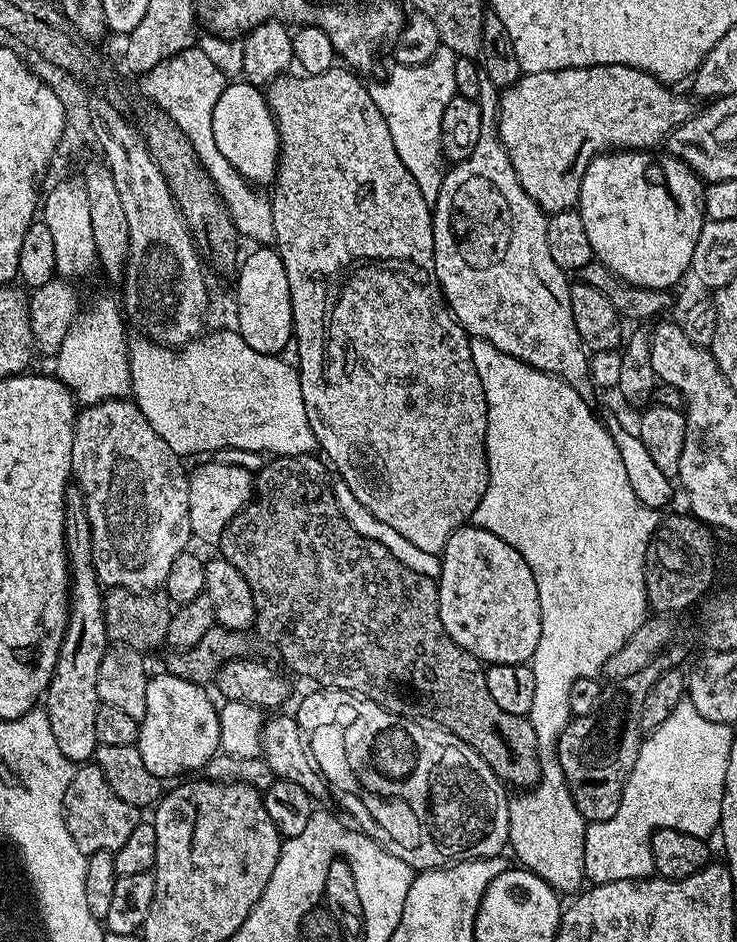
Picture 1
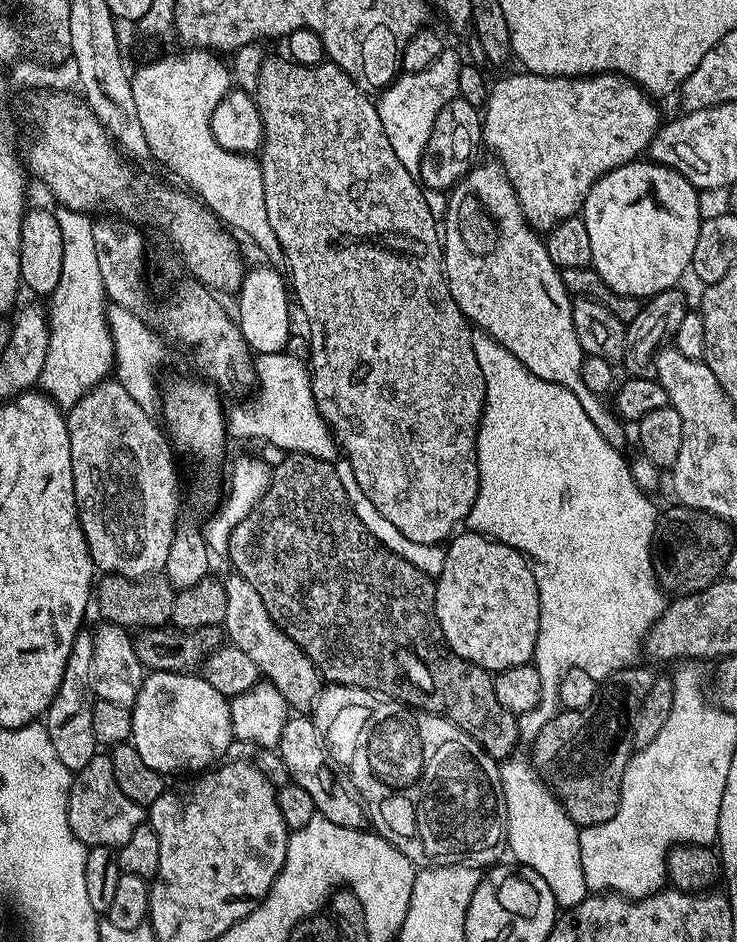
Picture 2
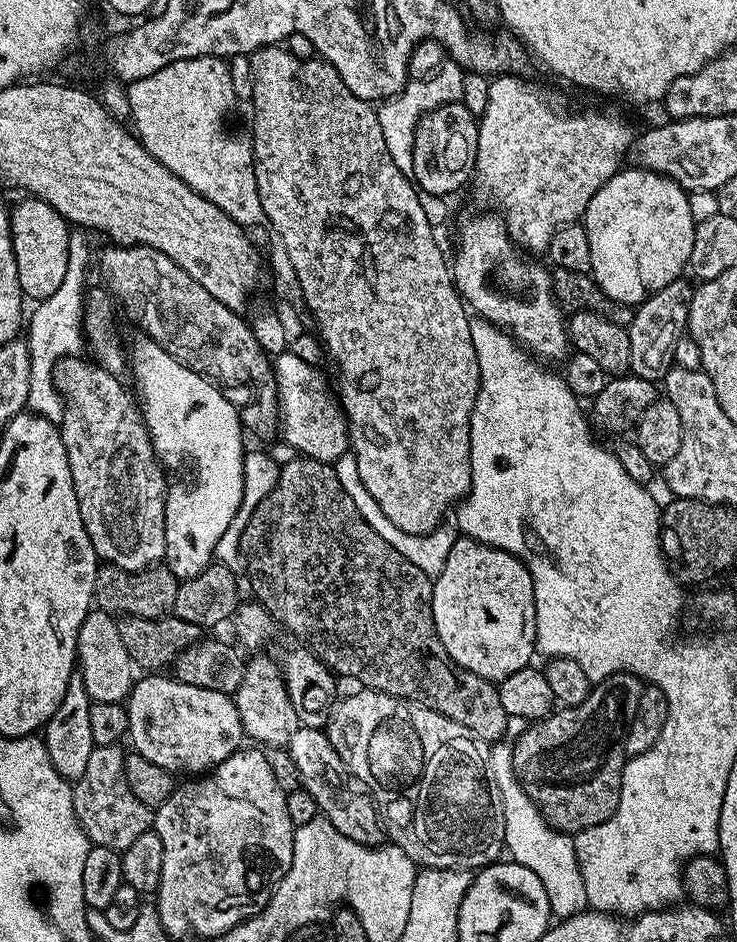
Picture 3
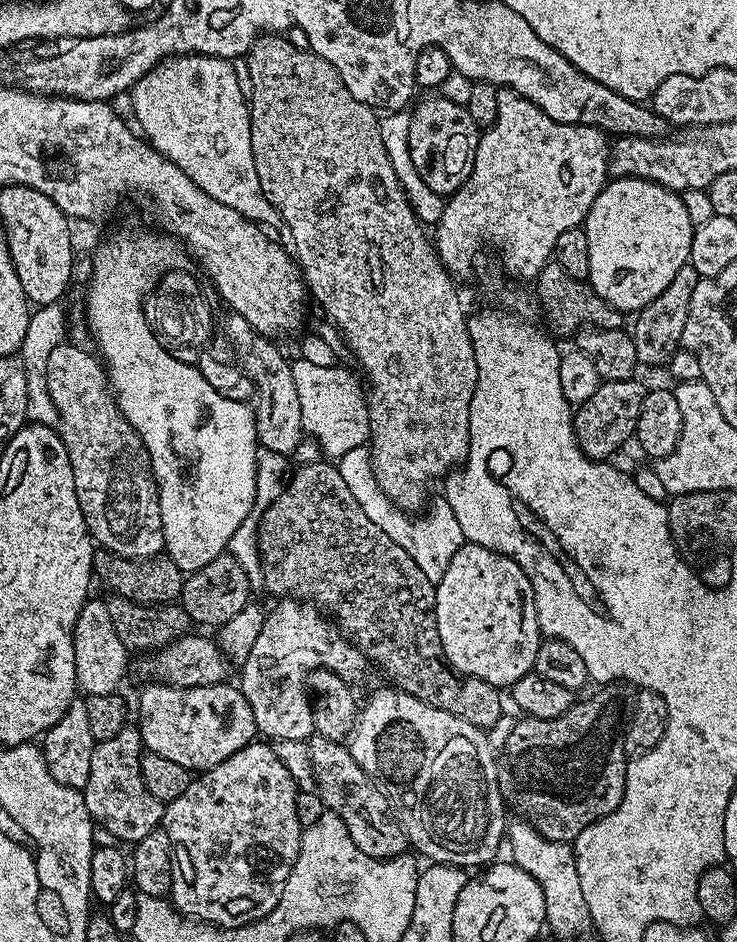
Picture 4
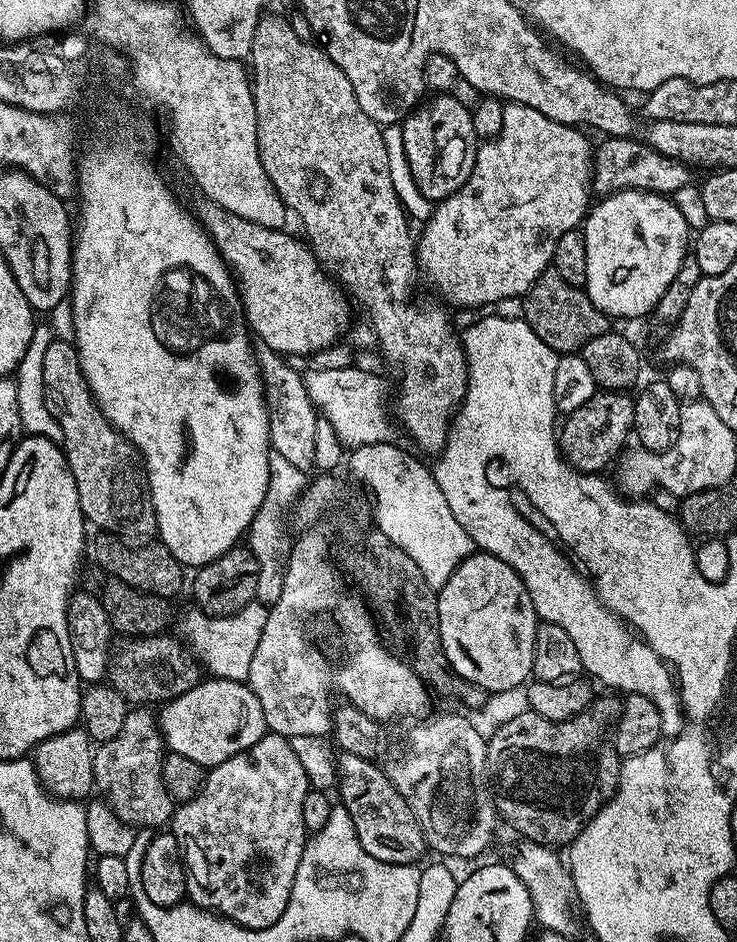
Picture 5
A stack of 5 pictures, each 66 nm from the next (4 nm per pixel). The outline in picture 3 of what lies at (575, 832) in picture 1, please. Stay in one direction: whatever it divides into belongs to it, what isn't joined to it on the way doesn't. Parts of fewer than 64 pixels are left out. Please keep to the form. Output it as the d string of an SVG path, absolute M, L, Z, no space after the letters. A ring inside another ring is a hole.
M508 716L503 736L490 746L490 766L494 768L494 778L498 781L499 794L503 800L503 830L505 851L515 863L526 866L541 879L550 901L553 917L564 919L587 911L586 886L578 866L575 839L565 832L549 826L540 808L529 797L516 776L513 748L516 738L527 730L529 721Z

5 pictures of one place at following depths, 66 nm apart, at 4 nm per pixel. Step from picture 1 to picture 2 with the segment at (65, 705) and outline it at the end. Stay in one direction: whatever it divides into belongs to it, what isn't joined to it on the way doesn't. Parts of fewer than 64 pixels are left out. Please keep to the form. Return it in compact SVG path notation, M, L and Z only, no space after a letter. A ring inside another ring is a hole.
M81 630L74 638L74 646L70 650L70 658L64 667L62 682L52 699L46 713L46 727L50 734L50 742L54 742L54 751L62 766L72 773L78 773L90 758L98 755L98 745L94 738L94 697L92 695L92 663L94 662L94 642L92 632Z

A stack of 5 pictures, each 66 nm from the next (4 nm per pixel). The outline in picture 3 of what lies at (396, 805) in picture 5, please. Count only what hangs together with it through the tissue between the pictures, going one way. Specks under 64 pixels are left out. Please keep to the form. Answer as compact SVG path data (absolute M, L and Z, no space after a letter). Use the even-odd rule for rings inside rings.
M299 725L286 747L294 760L299 785L314 798L319 813L344 837L368 847L379 847L386 834L377 805L367 793L340 786L338 776L345 775L346 769L327 733L323 729Z

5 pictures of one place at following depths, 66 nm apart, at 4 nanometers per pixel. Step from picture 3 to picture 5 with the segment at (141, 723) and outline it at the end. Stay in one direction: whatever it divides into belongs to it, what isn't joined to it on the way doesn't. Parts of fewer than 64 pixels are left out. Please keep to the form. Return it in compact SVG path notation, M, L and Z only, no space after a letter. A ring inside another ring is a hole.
M220 677L203 679L186 694L167 701L161 708L163 709L158 712L157 724L160 727L161 736L165 740L167 749L182 755L182 757L190 758L192 762L198 762L200 767L203 768L216 767L226 761L227 758L233 757L234 754L244 752L260 741L268 732L262 704L258 701L252 688L239 680L222 679Z

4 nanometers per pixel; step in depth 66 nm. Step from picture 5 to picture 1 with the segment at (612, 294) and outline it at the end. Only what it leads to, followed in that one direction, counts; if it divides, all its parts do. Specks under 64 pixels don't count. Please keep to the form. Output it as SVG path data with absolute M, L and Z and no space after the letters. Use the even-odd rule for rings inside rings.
M617 150L600 153L590 162L590 166L586 166L586 174L582 178L578 201L582 226L586 226L586 235L590 238L593 257L606 265L619 280L626 284L642 286L643 288L675 289L675 284L684 275L686 277L689 275L694 258L694 246L698 246L698 234L706 219L704 214L704 185L705 181L701 180L699 174L690 166L686 166L686 162L682 162L676 156L669 156L664 150Z

